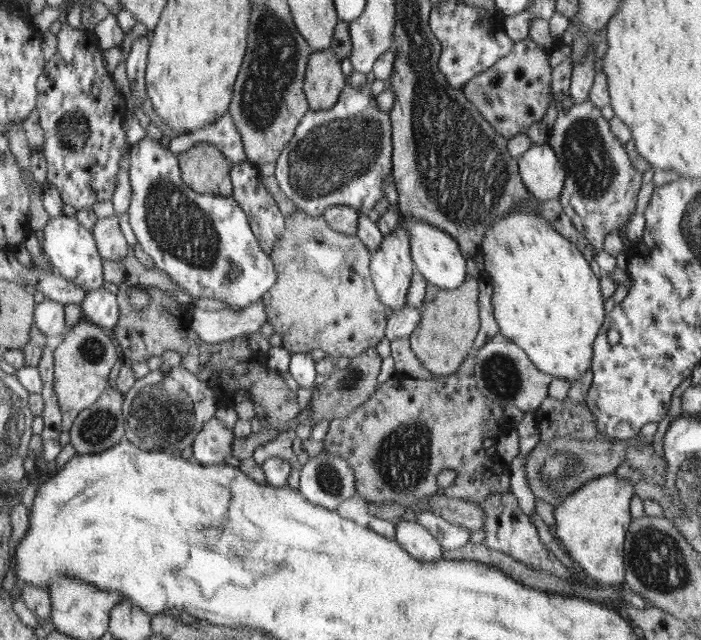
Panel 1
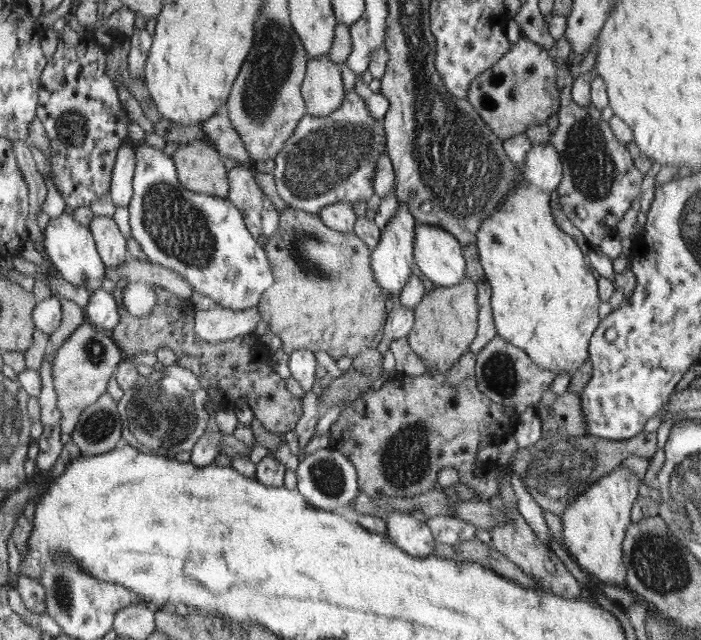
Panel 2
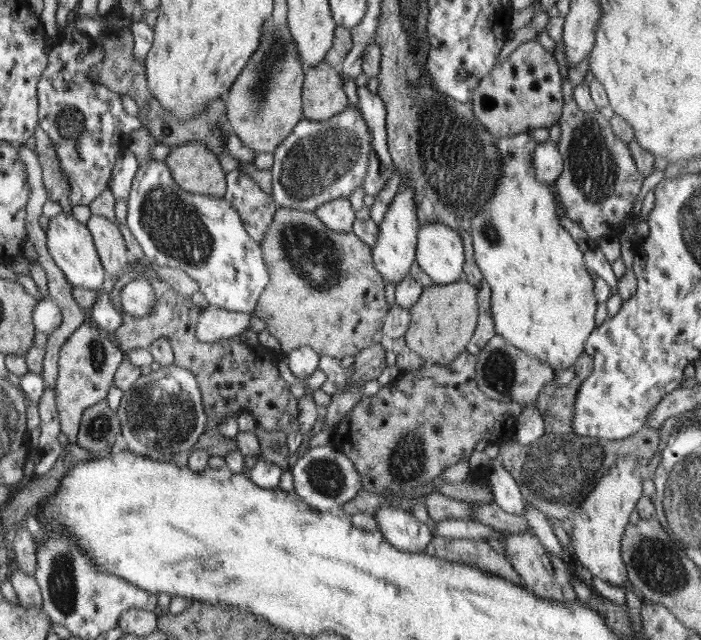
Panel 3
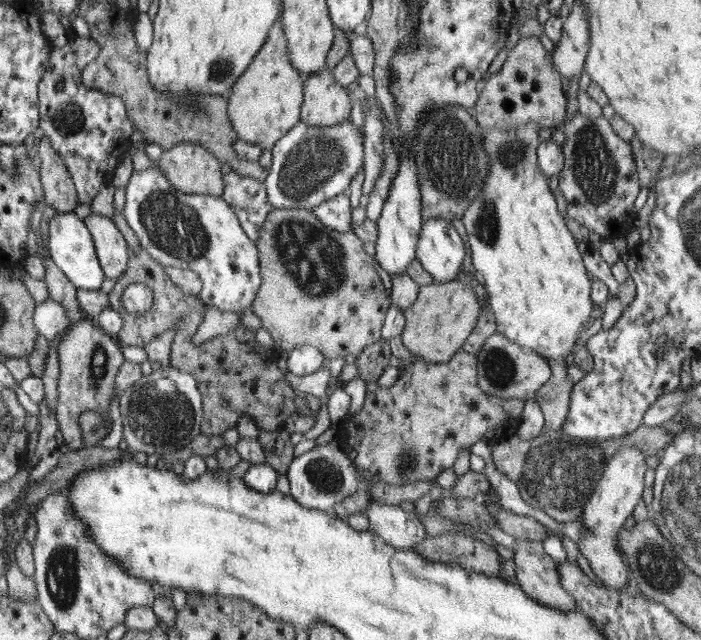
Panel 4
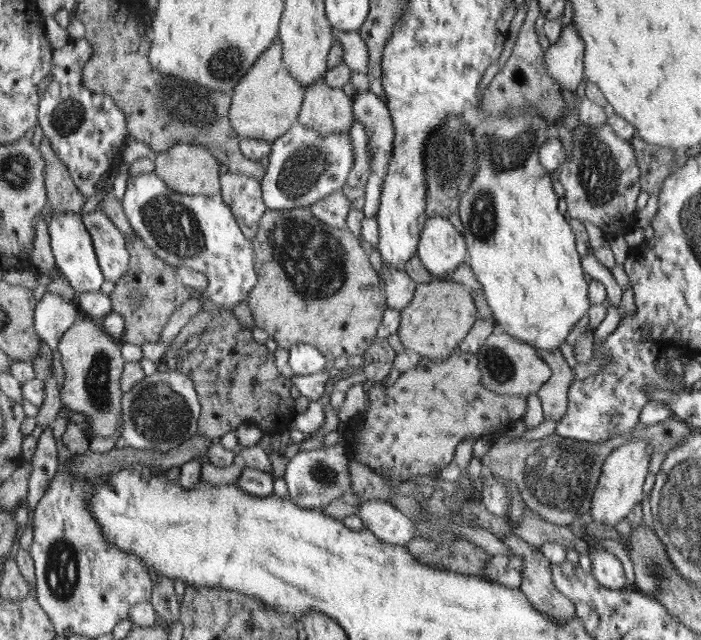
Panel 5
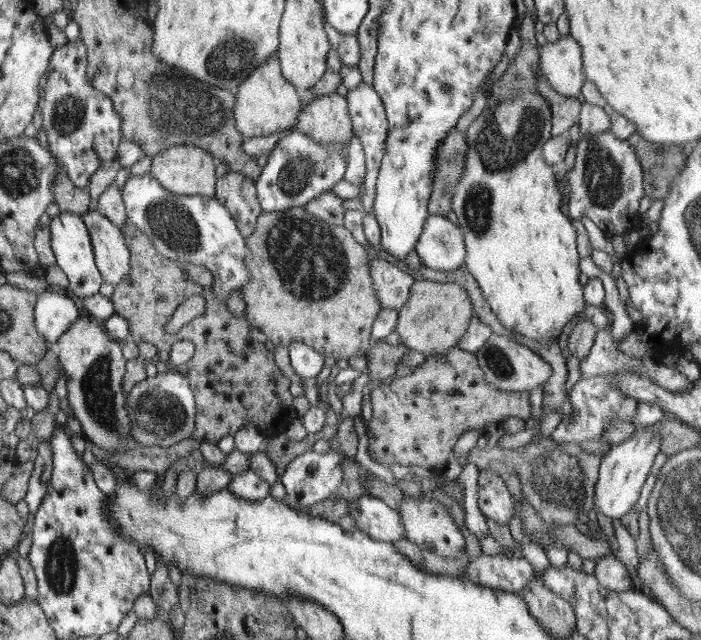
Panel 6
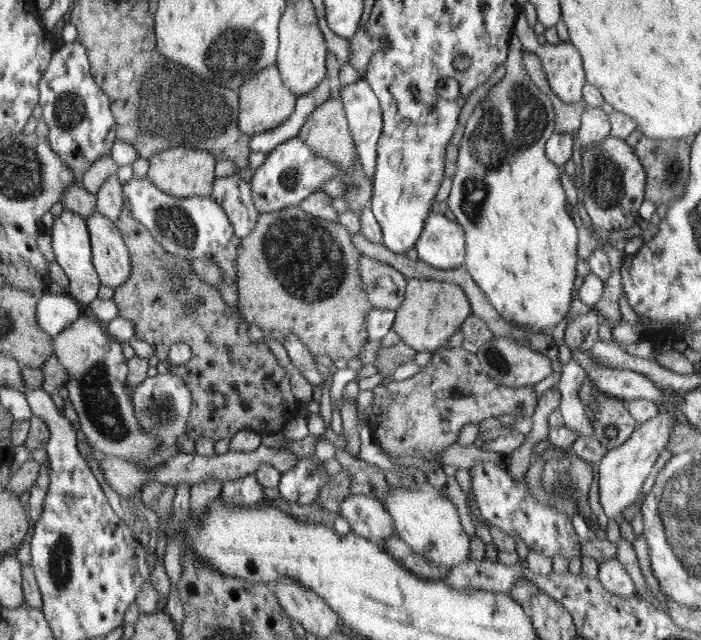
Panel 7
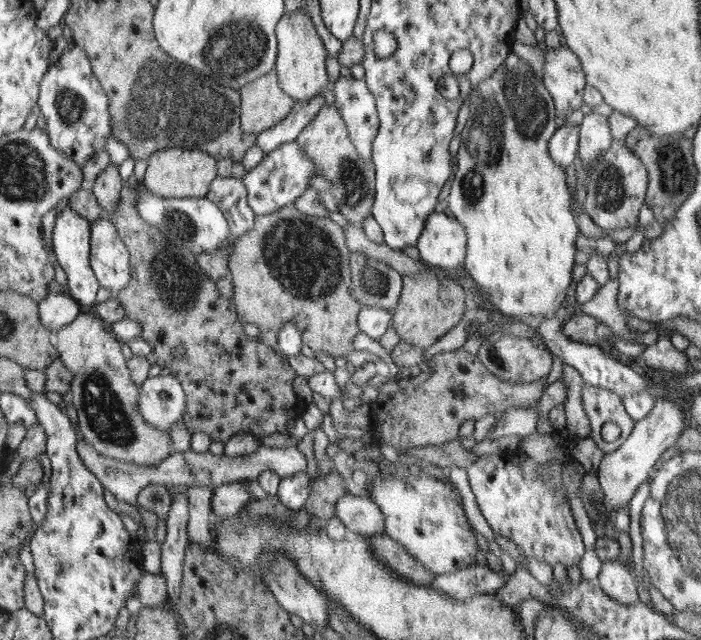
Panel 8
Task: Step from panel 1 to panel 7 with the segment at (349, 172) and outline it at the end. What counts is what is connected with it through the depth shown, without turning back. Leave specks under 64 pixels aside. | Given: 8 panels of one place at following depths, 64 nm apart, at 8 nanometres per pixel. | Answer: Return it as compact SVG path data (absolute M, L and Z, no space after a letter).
M300 136L286 140L279 144L274 151L266 155L264 163L254 170L248 181L252 188L252 202L258 208L259 214L272 213L292 205L299 205L308 198L322 190L322 184L338 176L340 168L326 160L324 156L315 156L315 150Z

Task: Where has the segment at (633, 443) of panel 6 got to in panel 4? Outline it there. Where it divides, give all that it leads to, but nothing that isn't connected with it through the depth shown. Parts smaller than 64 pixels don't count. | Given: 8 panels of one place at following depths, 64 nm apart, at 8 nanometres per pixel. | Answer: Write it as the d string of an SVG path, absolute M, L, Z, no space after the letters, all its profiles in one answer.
M624 448L615 456L608 458L608 463L592 496L585 504L583 520L588 530L582 531L582 538L577 542L579 555L588 559L594 574L606 586L623 590L628 583L629 569L618 554L618 533L628 517L632 515L638 500L644 492L644 474L648 470L644 454L638 448Z

